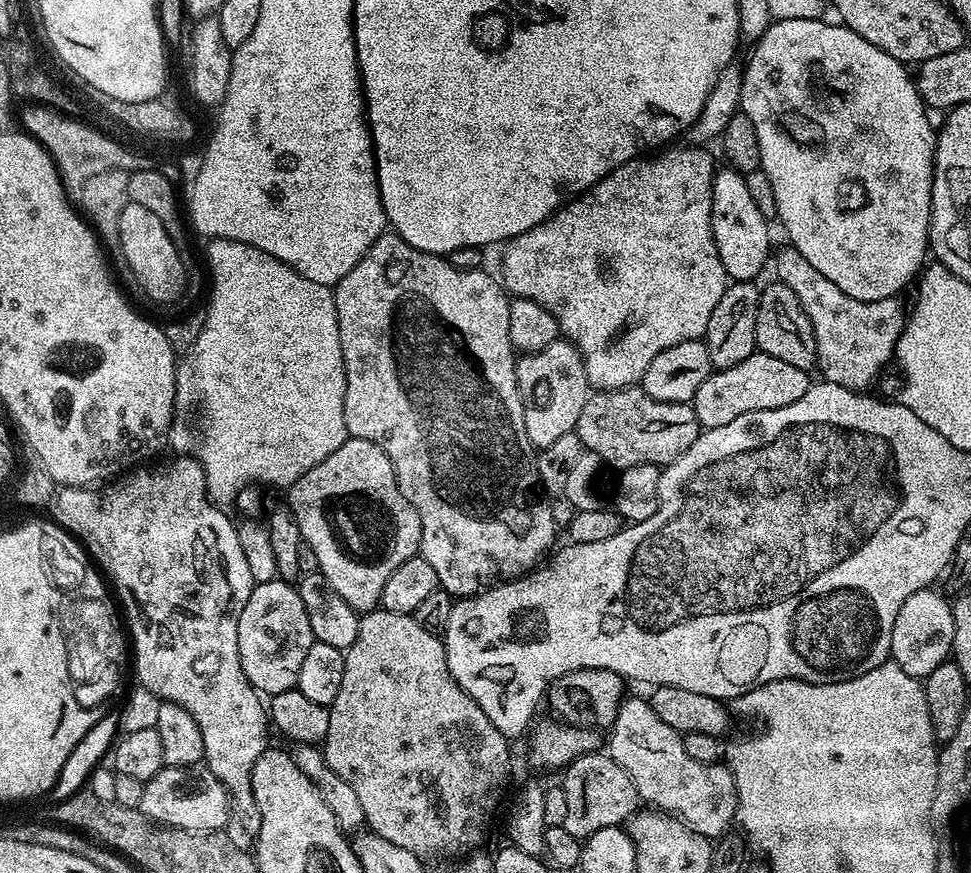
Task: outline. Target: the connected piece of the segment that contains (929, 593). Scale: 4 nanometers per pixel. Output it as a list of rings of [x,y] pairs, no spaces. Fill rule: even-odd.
[[[935,587],[923,588],[906,602],[902,602],[902,610],[898,610],[898,618],[894,618],[894,630],[892,631],[891,663],[896,664],[906,674],[917,678],[928,676],[952,654],[954,642],[954,614],[949,597],[936,592]]]

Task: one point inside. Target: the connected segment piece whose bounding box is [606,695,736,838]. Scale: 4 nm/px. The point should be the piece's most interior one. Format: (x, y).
(703, 796)

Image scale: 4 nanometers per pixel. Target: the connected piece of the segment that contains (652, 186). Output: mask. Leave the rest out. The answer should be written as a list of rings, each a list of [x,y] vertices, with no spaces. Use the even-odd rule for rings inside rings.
[[[669,147],[667,150],[657,151],[660,152],[657,156],[645,155],[643,158],[618,166],[608,176],[603,176],[597,184],[593,184],[587,192],[569,200],[550,218],[526,230],[524,234],[518,234],[503,245],[504,257],[500,260],[500,268],[504,271],[503,287],[513,297],[530,298],[546,310],[550,310],[550,314],[554,314],[554,318],[560,324],[561,333],[576,345],[576,350],[584,361],[586,378],[593,389],[607,390],[639,385],[644,379],[650,362],[654,362],[654,358],[658,358],[662,350],[670,350],[670,346],[678,346],[678,342],[701,339],[708,331],[710,314],[714,314],[714,306],[718,306],[718,298],[722,298],[730,283],[726,270],[722,266],[722,258],[718,258],[718,246],[714,246],[712,233],[712,179],[716,177],[718,164],[712,161],[707,147],[683,147]]]

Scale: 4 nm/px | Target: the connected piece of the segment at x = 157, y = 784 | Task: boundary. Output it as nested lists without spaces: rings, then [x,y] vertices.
[[[207,766],[190,768],[164,767],[154,774],[154,778],[144,781],[142,802],[139,812],[154,824],[162,824],[165,828],[177,828],[187,832],[218,832],[228,827],[232,800],[228,797],[228,787],[213,774]]]

